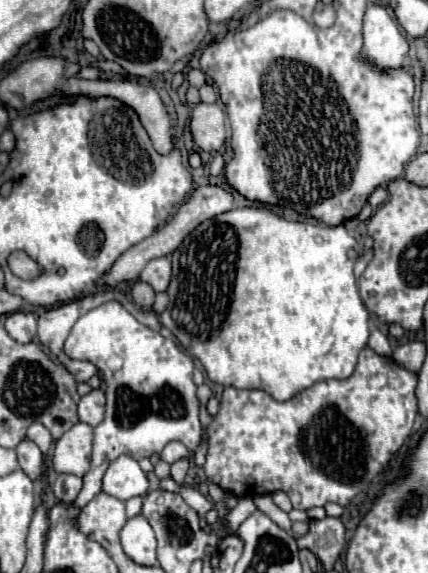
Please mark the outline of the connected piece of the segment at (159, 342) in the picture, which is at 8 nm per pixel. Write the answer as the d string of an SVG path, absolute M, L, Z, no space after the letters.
M106 302L78 318L74 324L64 352L74 360L88 360L92 362L104 380L106 386L106 418L100 426L94 428L94 450L92 450L92 464L88 474L84 476L84 486L76 498L76 506L86 506L100 490L102 490L102 476L110 462L118 456L128 454L134 460L150 458L152 454L160 454L168 442L182 442L192 454L202 440L202 424L198 420L198 398L196 398L196 384L192 382L194 362L172 338L164 338L160 332L142 326L128 310L124 310L118 302Z

